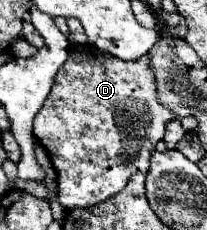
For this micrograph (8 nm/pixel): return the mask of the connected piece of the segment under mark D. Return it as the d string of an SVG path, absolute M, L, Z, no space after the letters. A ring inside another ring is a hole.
M91 44L71 46L51 94L33 120L33 133L57 172L57 198L63 208L95 206L121 192L133 174L145 174L149 170L149 158L165 134L167 122L175 118L177 114L157 100L149 54L125 62L95 50ZM51 132L61 134L61 138L49 140L47 134Z

